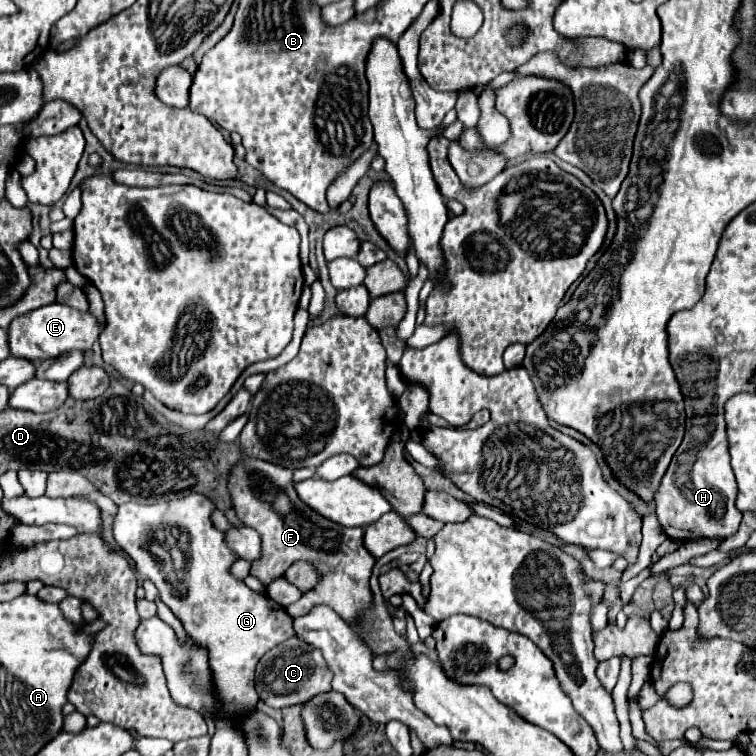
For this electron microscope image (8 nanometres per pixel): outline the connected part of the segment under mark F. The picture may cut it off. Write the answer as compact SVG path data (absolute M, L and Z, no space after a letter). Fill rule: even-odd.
M242 457L230 467L228 475L228 495L238 519L260 533L262 551L260 559L252 561L250 575L268 585L284 575L284 571L294 561L308 561L314 565L318 573L318 583L308 593L300 597L288 611L308 611L312 605L324 603L332 607L346 623L356 623L362 611L372 607L372 591L370 591L370 575L374 567L374 557L364 549L362 529L348 529L342 525L334 525L332 521L312 513L308 505L304 505L294 491L292 471L280 469L268 461Z

